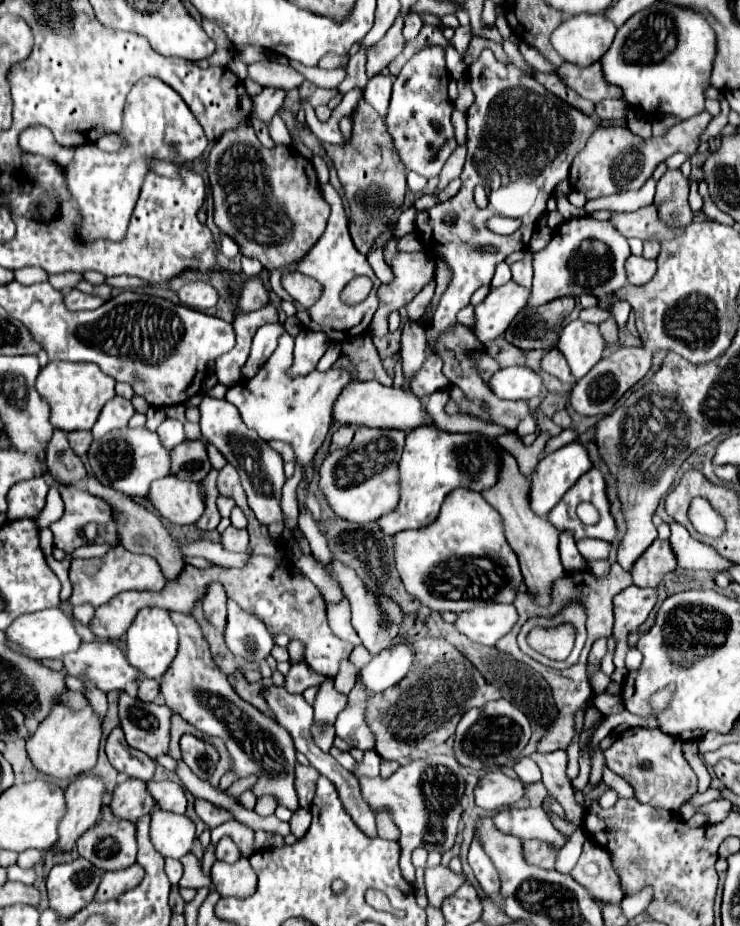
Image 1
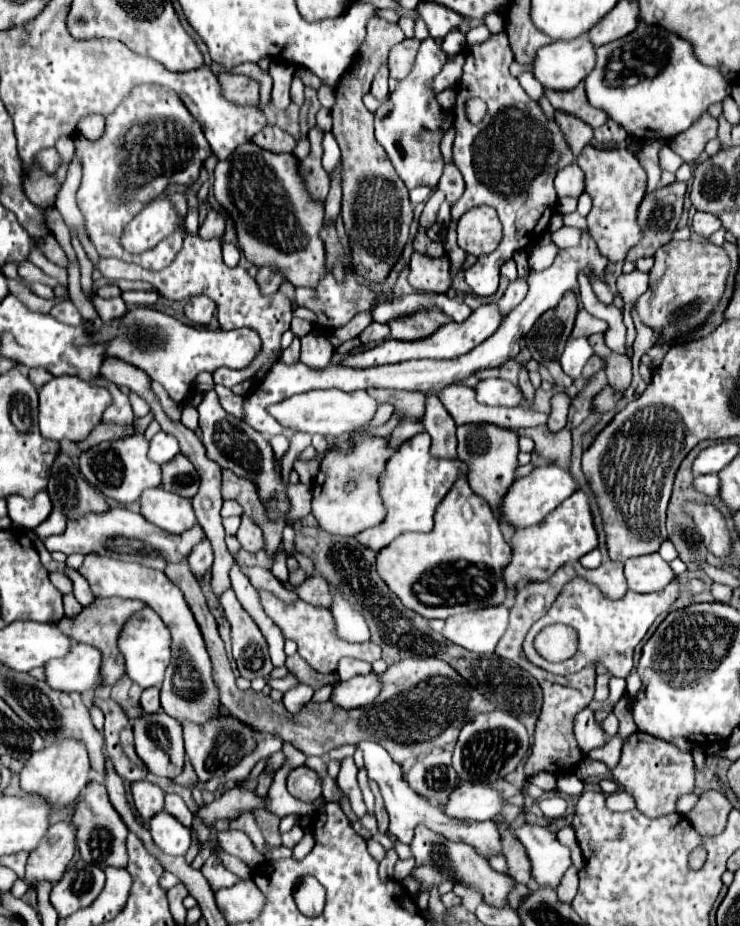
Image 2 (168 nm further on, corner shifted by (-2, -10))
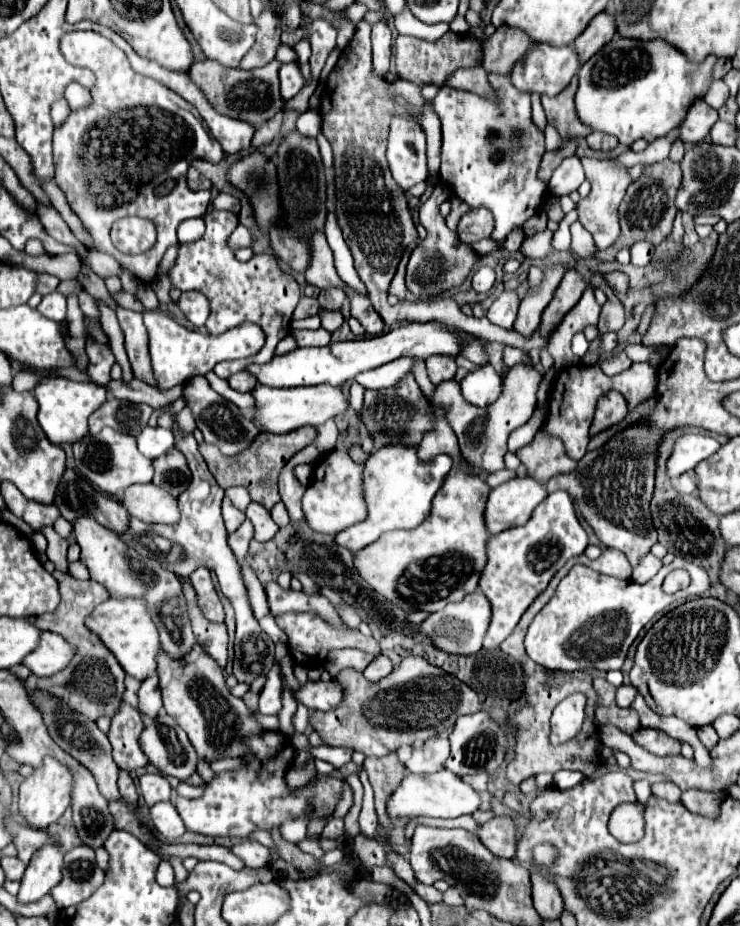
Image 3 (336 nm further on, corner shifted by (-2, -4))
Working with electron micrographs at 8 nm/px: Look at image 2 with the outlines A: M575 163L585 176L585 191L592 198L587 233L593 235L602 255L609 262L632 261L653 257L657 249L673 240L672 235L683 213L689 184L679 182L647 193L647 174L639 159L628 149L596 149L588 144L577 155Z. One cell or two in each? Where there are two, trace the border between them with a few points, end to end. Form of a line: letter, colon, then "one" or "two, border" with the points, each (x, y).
A: two, border (646, 191), (637, 210), (638, 221), (642, 229), (642, 239), (626, 255), (627, 259)

